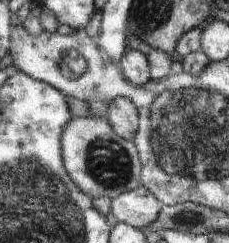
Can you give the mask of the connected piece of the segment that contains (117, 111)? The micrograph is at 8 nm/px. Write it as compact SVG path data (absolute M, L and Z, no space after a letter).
M117 97L107 116L116 132L127 140L136 141L140 128L140 109L131 98Z

